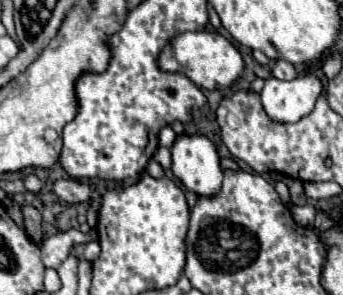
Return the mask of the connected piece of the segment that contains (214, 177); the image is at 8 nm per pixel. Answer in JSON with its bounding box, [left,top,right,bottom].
[172,136,222,198]

